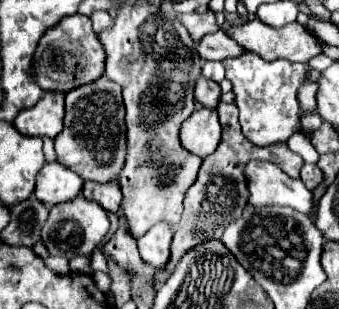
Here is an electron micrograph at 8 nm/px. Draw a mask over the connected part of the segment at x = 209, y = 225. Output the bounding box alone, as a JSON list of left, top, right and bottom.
[156,104,302,282]

